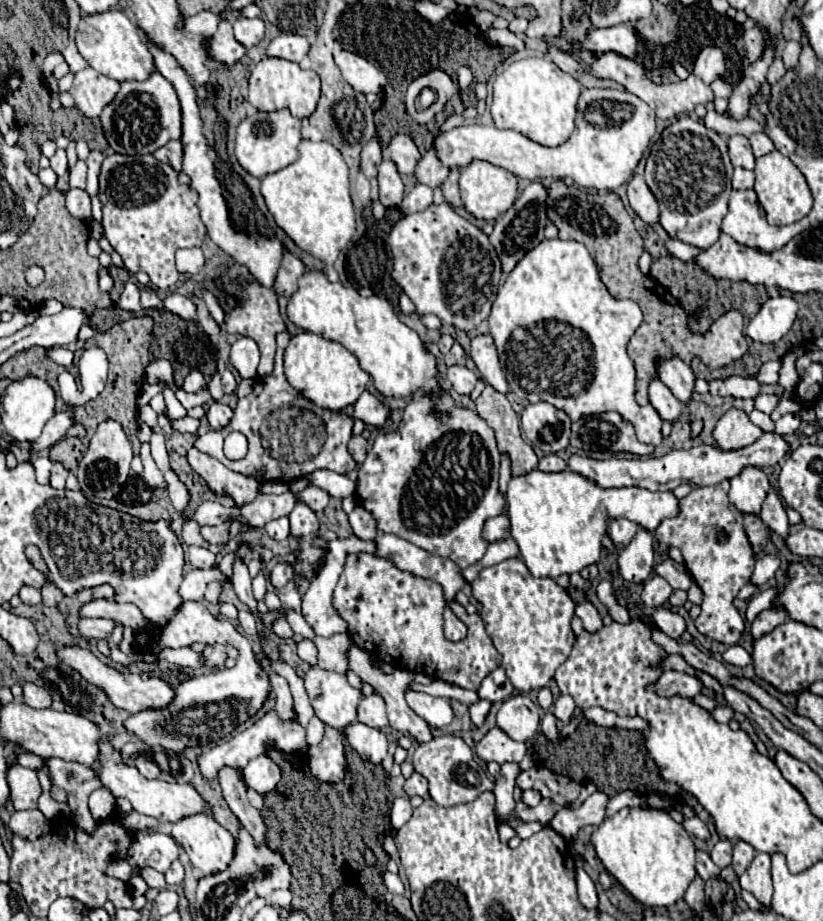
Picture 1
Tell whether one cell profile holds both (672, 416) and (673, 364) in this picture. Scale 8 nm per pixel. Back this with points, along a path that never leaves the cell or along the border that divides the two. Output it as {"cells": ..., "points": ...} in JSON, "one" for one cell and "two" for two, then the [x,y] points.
{"cells":"two","points":[[659,378],[670,389],[672,395],[685,404]]}

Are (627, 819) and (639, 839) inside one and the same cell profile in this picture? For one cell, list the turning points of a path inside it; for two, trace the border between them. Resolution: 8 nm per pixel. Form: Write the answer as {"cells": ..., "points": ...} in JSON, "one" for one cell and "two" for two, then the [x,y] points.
{"cells":"one","points":[[634,829]]}

